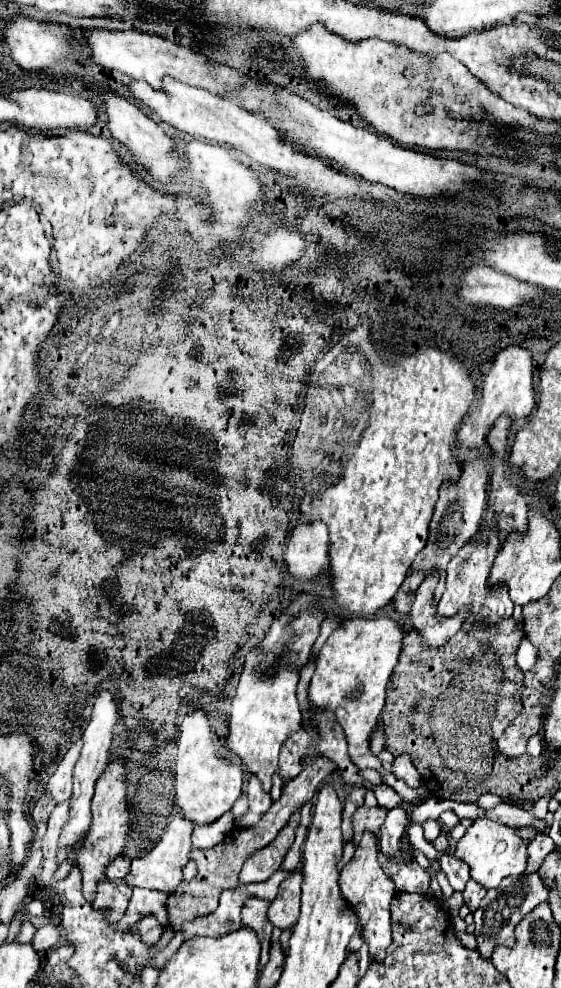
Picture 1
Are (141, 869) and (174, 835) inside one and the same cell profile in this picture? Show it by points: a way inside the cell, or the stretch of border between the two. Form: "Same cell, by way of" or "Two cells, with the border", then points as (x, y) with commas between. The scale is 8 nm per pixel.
Same cell, by way of (158, 852)

